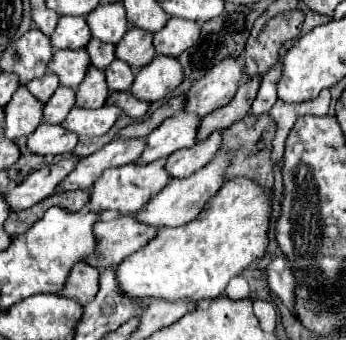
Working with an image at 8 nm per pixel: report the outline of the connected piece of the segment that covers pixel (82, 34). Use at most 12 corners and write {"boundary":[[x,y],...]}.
{"boundary":[[60,17],[52,49],[82,49],[90,41],[84,17]]}

